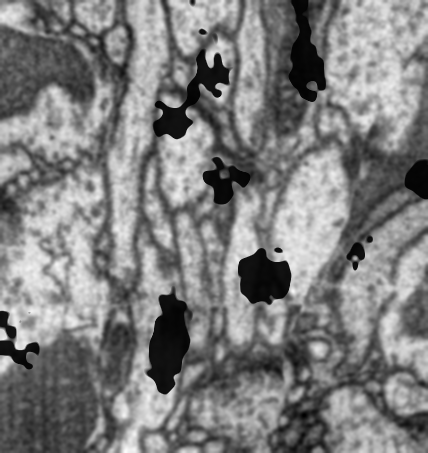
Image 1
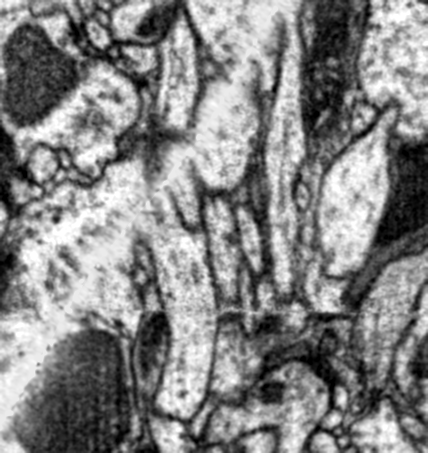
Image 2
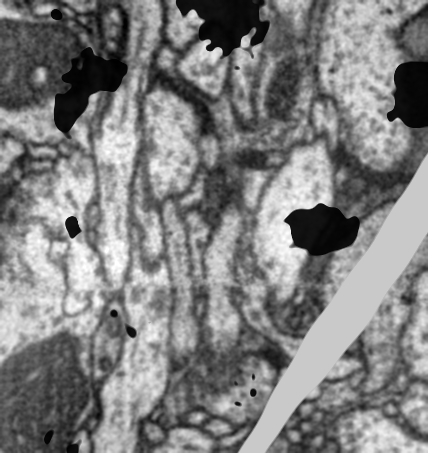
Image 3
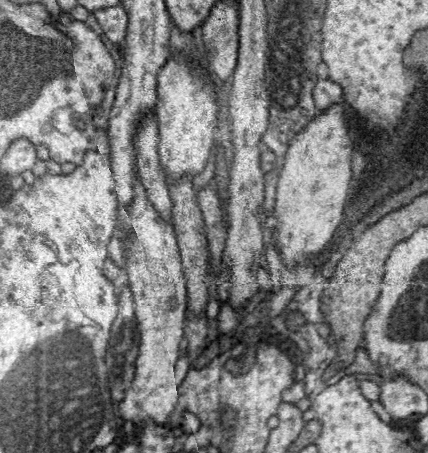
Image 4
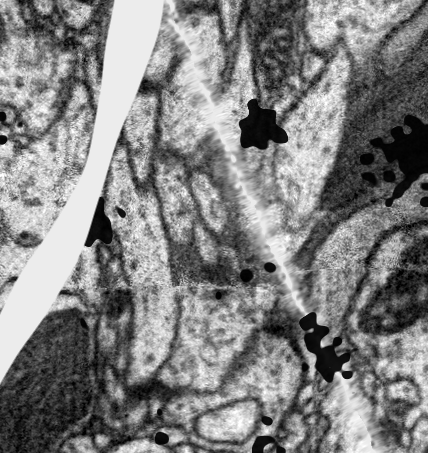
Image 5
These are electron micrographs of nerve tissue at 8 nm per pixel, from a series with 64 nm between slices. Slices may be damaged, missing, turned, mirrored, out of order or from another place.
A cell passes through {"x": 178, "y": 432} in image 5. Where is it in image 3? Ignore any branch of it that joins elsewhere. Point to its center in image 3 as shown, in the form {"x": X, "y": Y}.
{"x": 197, "y": 418}

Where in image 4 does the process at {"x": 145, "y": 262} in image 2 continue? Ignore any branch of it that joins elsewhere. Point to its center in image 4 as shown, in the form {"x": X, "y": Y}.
{"x": 116, "y": 247}

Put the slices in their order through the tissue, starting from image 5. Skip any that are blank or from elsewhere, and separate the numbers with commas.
5, 2, 4, 1, 3

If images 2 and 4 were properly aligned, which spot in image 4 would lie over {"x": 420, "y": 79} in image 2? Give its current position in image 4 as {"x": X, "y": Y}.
{"x": 382, "y": 49}

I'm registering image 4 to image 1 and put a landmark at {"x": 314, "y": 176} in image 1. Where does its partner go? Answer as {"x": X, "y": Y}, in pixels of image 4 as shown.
{"x": 313, "y": 155}

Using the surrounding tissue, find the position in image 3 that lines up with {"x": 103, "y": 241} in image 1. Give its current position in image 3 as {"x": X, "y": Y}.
{"x": 96, "y": 225}

